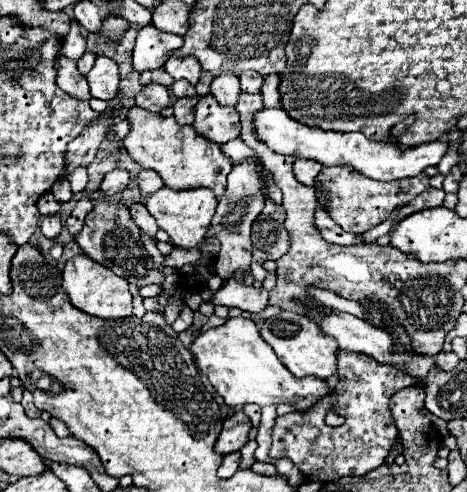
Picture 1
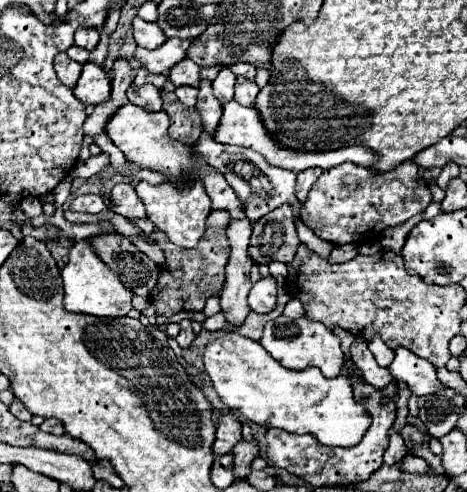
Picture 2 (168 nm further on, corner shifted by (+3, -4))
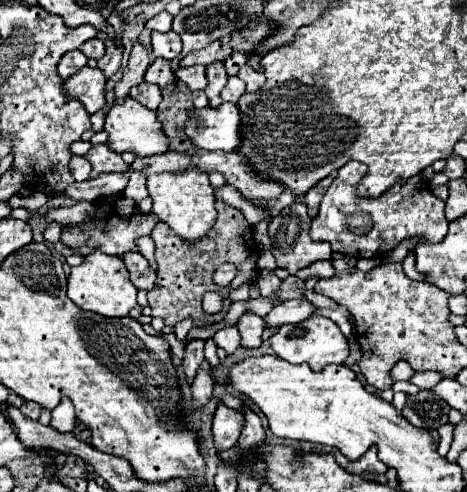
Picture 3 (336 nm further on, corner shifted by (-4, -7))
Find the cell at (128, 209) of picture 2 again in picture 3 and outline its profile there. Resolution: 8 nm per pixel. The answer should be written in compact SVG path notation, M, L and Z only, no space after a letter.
M133 171L131 177L129 177L129 185L127 185L127 189L123 191L123 195L131 197L131 199L135 199L135 201L139 203L141 199L145 199L145 197L149 195L149 193L147 193L147 187L145 187L145 181L147 181L145 173Z

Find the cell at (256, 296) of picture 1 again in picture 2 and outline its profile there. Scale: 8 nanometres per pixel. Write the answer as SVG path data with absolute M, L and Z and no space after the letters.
M262 278L256 282L248 294L250 310L258 314L266 314L276 306L276 282L274 278Z

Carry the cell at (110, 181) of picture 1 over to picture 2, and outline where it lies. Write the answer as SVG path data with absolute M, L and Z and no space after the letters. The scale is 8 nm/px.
M86 194L86 196L76 196L76 198L72 200L72 210L96 214L96 212L106 210L106 204L104 204L102 196L98 196L98 194Z

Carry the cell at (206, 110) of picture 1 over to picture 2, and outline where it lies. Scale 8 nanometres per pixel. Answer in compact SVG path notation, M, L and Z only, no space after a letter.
M202 80L200 82L200 92L198 92L198 102L194 106L202 118L202 128L204 132L214 138L214 132L220 124L220 118L222 118L222 106L220 102L214 98L212 94L212 86L208 80Z

